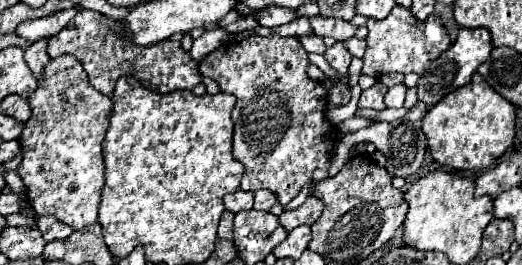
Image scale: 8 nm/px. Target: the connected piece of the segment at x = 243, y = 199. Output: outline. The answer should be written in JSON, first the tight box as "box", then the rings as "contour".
{"box":[223,189,253,213],"contour":[[[237,189],[235,193],[225,195],[223,203],[225,203],[225,209],[233,211],[233,213],[239,213],[239,211],[245,211],[245,209],[253,209],[253,193]]]}

